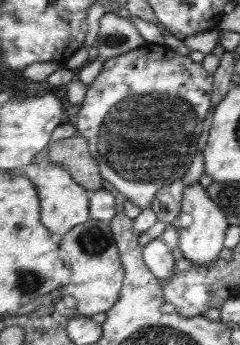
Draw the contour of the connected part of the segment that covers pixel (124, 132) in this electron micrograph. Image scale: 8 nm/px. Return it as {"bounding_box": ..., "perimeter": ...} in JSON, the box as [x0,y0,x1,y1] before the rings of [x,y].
{"bounding_box":[77,44,213,210],"perimeter":[[[148,44],[127,54],[111,58],[90,84],[82,111],[77,115],[78,134],[90,140],[92,154],[101,164],[102,174],[140,210],[149,208],[163,186],[186,178],[194,158],[206,146],[211,114],[213,76],[202,63],[193,62],[191,56],[180,55],[170,47]]]}

